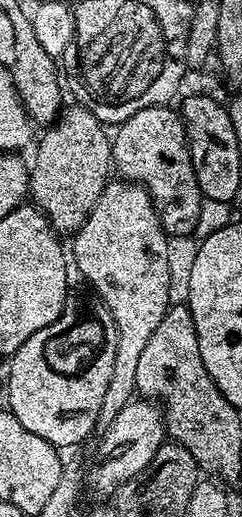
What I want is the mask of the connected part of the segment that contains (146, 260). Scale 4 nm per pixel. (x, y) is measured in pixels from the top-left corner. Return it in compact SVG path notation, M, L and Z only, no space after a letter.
M111 180L105 185L103 194L99 196L99 200L95 206L92 207L91 214L84 220L83 226L80 227L79 231L74 233L73 236L73 252L71 248L71 258L75 260L75 264L80 274L89 282L90 286L97 292L96 295L104 307L112 316L112 320L115 322L117 338L116 338L116 352L115 352L115 363L112 366L111 381L107 386L107 393L103 396L103 405L100 407L99 418L97 419L97 425L100 429L109 428L111 422L115 420L115 416L119 414L123 406L129 404L134 397L137 390L137 378L140 355L143 354L143 350L146 349L147 341L151 338L159 322L166 316L166 310L170 307L171 299L169 300L169 292L171 290L171 262L169 260L169 244L171 244L169 237L162 229L162 224L159 222L157 211L154 208L154 204L150 200L149 192L137 182L126 181L126 180Z

